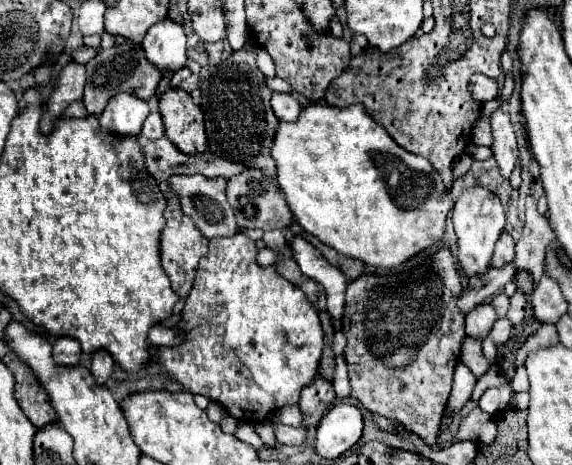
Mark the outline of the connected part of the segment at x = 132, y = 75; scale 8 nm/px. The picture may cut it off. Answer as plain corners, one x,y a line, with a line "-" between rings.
126,40
116,48
100,50
98,56
86,64
86,74
88,74
88,80
84,90
84,104
88,114
100,114
106,102
120,92
132,92
134,96
148,100
150,96
156,94
158,82
162,80
162,72
156,66
150,66
150,62
146,62
146,54
142,46
130,40

